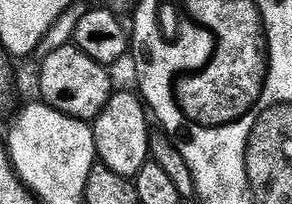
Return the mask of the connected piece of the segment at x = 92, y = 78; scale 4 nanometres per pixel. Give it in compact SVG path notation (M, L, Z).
M74 44L58 48L56 52L43 55L40 66L40 94L44 105L54 108L71 118L95 120L106 108L108 99L114 93L112 78L105 67L100 66L86 52Z

